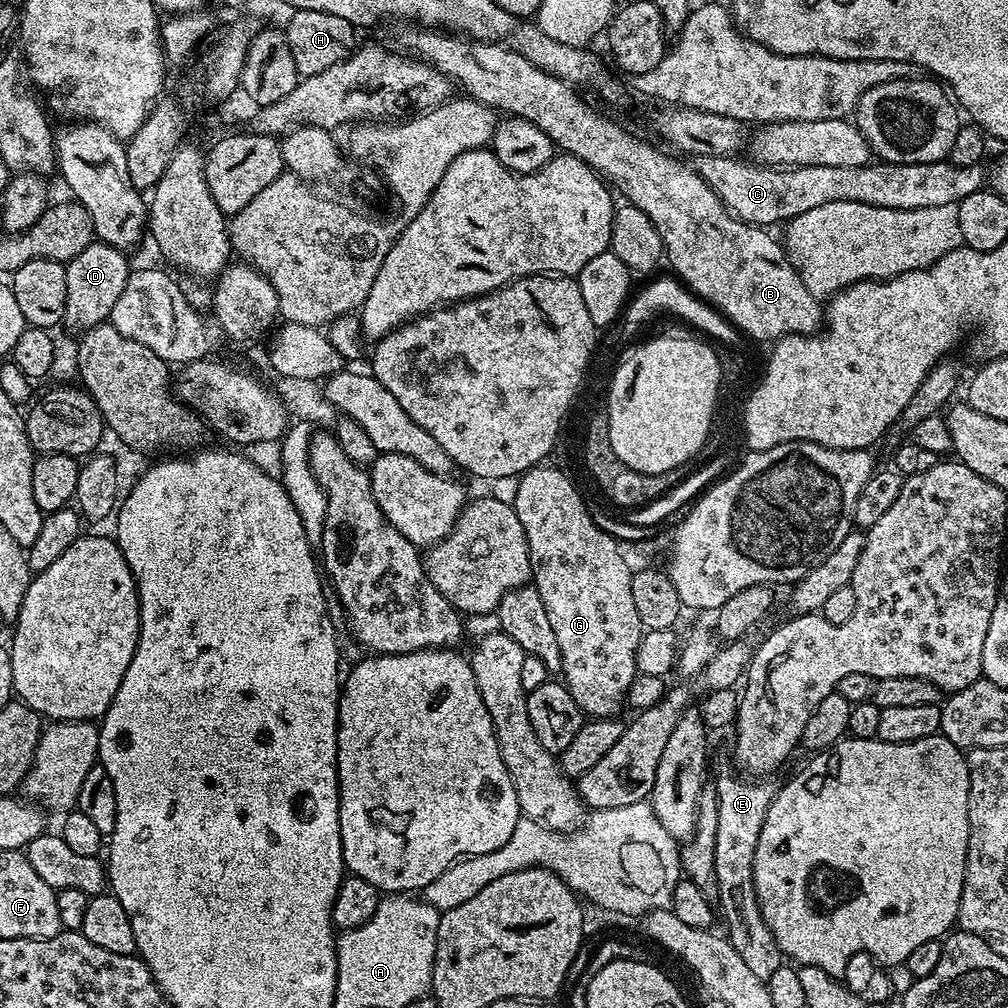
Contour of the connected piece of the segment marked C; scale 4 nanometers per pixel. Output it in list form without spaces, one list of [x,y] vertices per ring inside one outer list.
[[[702,156],[695,161],[694,167],[733,216],[757,226],[783,225],[798,214],[806,214],[806,210],[814,210],[814,206],[826,206],[826,202],[862,202],[890,210],[926,210],[930,206],[957,205],[966,194],[979,192],[986,184],[986,172],[980,164],[954,166],[948,160],[909,164],[869,162],[866,166],[853,168],[770,168],[767,164],[740,159],[736,156]]]

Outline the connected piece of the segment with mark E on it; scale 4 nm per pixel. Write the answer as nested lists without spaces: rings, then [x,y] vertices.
[[[743,775],[720,776],[714,781],[718,798],[718,834],[714,834],[714,874],[718,886],[718,908],[724,911],[724,924],[728,927],[726,939],[738,950],[742,962],[753,974],[758,974],[765,982],[778,970],[786,960],[780,951],[778,942],[766,926],[762,918],[762,910],[758,906],[758,898],[754,890],[754,850],[758,846],[758,834],[762,834],[762,822],[766,822],[766,810],[770,810],[770,802],[776,796],[776,788],[768,785],[764,778],[745,778]]]

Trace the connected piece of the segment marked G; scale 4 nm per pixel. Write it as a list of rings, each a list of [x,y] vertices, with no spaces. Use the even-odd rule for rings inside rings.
[[[537,466],[529,468],[515,481],[516,484],[516,500],[514,499],[514,507],[518,514],[518,522],[522,522],[522,530],[526,534],[526,542],[530,550],[530,562],[532,563],[532,580],[534,587],[538,590],[538,594],[542,598],[542,606],[546,606],[546,614],[550,614],[550,626],[554,630],[554,635],[558,637],[558,646],[562,650],[562,682],[570,690],[570,694],[574,698],[574,702],[580,707],[581,712],[588,718],[612,718],[617,715],[616,712],[621,707],[625,707],[625,696],[630,686],[630,682],[634,682],[637,676],[636,655],[638,654],[638,644],[646,631],[644,624],[638,618],[638,610],[634,607],[634,594],[630,591],[630,582],[632,581],[633,569],[628,568],[628,564],[624,561],[624,556],[620,553],[621,545],[618,543],[616,536],[604,531],[603,527],[594,517],[588,513],[588,504],[580,497],[580,492],[576,489],[576,484],[563,472],[560,468],[544,468],[548,466]]]

